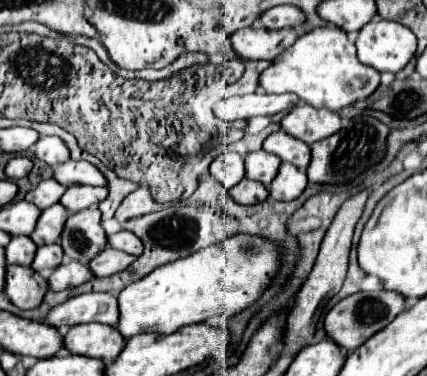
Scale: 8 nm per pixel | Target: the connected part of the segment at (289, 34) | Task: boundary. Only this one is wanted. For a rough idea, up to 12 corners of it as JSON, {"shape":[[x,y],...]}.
{"shape":[[243,28],[231,34],[243,60],[275,60],[295,42],[293,28]]}

